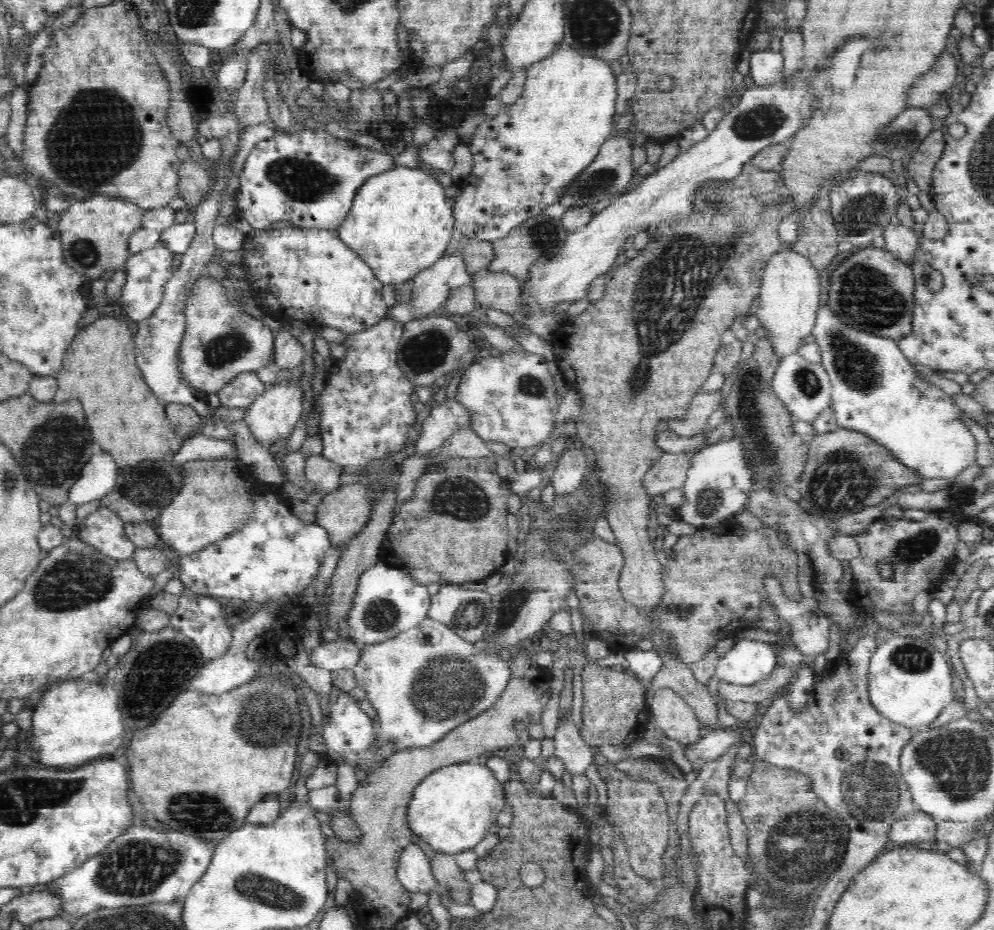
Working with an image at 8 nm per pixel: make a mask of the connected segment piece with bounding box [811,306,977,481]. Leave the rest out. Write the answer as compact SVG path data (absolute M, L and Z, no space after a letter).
M826 306L819 308L811 334L816 336L816 344L820 345L821 364L830 377L831 404L839 428L860 430L870 435L880 446L888 448L896 460L916 470L916 475L920 475L920 479L953 481L954 476L957 477L968 466L976 464L977 442L966 425L965 412L952 402L952 395L934 388L934 385L922 382L922 374L910 364L903 351L899 349L898 339L858 332L846 326L843 320L840 322L840 318Z

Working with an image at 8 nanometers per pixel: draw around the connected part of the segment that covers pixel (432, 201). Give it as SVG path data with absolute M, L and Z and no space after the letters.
M398 165L386 173L367 178L356 191L346 218L337 229L340 240L348 245L359 258L370 265L376 278L385 285L395 285L413 279L420 270L432 266L432 263L444 256L454 227L452 205L448 203L444 186L423 169Z

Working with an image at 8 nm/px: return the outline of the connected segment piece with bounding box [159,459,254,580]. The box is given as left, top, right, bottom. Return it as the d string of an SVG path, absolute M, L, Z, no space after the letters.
M210 459L210 462L188 462L180 465L182 486L172 502L161 511L159 517L159 540L162 549L171 548L176 552L172 557L170 551L164 549L167 563L163 570L172 572L174 580L180 580L177 563L180 556L192 554L206 548L213 542L221 541L227 534L244 528L252 514L251 501L254 497L250 482L246 482L246 474L238 470L236 462L228 459Z

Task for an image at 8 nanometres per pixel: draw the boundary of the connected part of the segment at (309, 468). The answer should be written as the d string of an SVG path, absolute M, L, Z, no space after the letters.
M312 454L305 460L305 476L315 489L314 495L320 496L321 500L339 486L343 470L336 462L328 461L322 454Z

